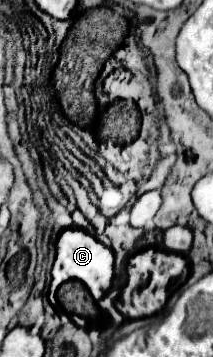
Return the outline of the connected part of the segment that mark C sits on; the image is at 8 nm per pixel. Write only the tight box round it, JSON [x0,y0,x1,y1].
[51,229,115,301]

